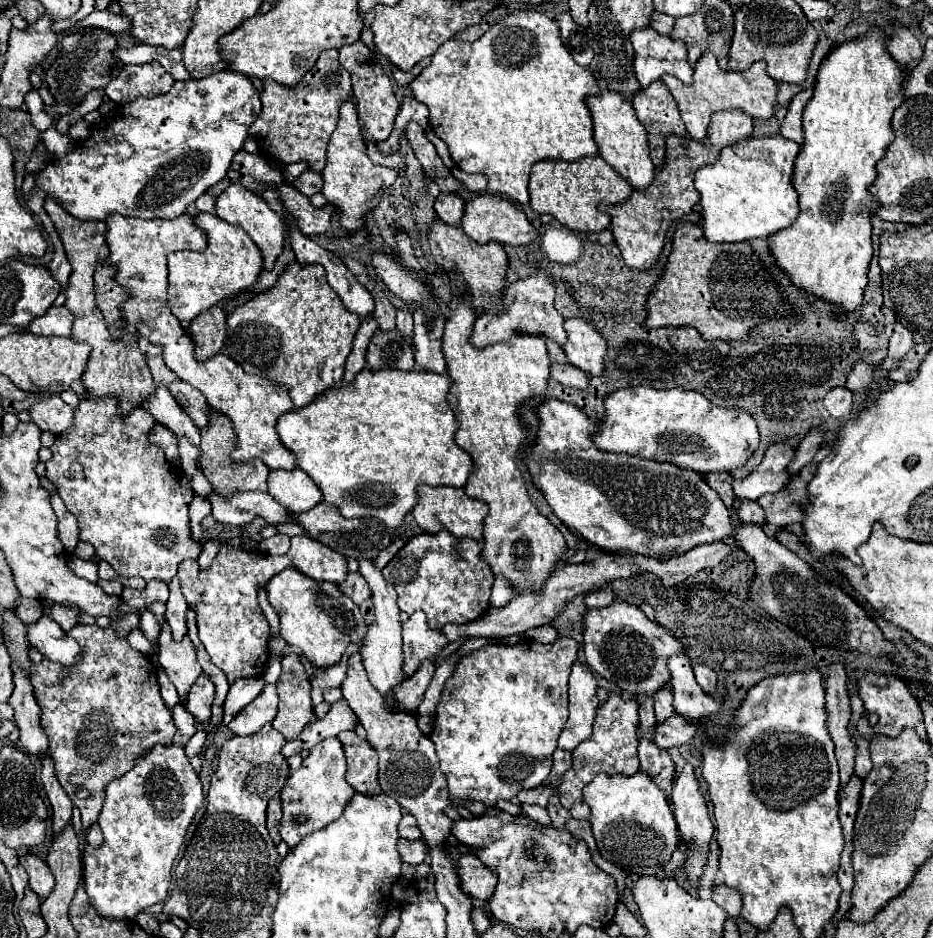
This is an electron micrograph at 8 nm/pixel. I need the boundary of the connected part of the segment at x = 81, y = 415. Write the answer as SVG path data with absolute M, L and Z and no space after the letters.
M116 397L82 399L74 411L74 425L56 435L52 459L46 461L46 479L66 503L68 511L76 515L80 541L94 545L100 559L108 561L120 577L142 577L144 581L160 579L170 583L178 565L184 559L198 559L200 545L188 539L188 505L194 497L190 481L182 471L170 467L164 451L150 443L148 433L154 427L154 417L136 407L128 415L120 415Z

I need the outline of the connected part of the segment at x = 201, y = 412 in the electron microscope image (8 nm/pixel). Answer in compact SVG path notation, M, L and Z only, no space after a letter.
M174 381L168 385L168 389L174 395L174 399L178 401L178 405L190 415L190 419L198 427L208 425L208 409L210 407L198 389L192 389L192 385L188 385L184 381Z

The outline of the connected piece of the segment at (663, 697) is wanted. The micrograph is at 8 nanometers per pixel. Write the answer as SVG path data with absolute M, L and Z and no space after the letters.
M660 687L652 697L654 697L656 721L666 721L666 717L672 717L674 715L674 709L672 709L672 693L668 693L668 687Z

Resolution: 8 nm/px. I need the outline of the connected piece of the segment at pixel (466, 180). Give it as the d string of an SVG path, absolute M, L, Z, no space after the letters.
M454 167L454 169L452 169L452 175L454 175L458 181L462 181L462 183L464 183L464 187L466 187L466 189L470 189L470 191L478 191L478 193L486 191L488 179L486 179L484 175L470 175L470 173L464 173L464 171L462 171L462 169L458 169L458 167Z

